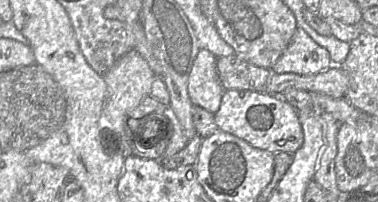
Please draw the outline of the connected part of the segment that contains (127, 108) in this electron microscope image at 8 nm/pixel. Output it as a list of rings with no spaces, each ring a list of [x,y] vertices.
[[[131,49],[123,55],[102,76],[107,85],[107,100],[99,119],[99,129],[102,131],[102,136],[105,133],[103,131],[116,134],[122,155],[125,158],[127,156],[133,156],[131,132],[126,126],[127,115],[145,97],[150,95],[152,82],[156,76],[147,61],[135,49]]]

